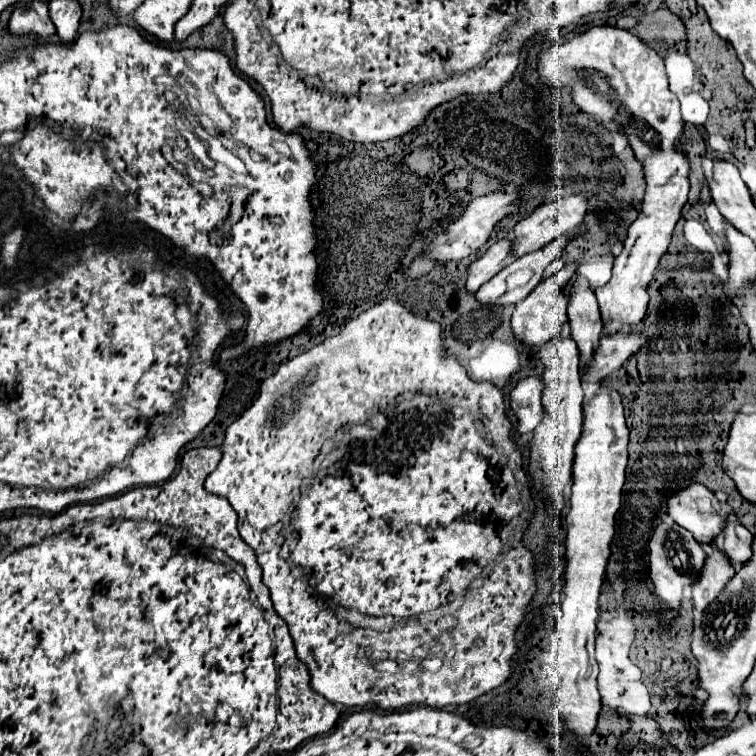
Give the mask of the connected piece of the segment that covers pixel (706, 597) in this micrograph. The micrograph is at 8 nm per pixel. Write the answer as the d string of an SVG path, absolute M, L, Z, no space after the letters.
M710 546L708 558L706 558L706 572L698 578L698 584L692 588L694 606L698 612L704 612L724 590L724 586L732 580L734 568L730 568L730 560L726 560L724 552L720 548Z

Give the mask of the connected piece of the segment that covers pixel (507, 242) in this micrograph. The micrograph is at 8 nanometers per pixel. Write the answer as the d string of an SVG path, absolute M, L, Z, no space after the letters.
M502 238L496 244L492 244L482 258L470 264L468 280L466 280L466 286L470 288L470 292L478 292L478 288L484 282L494 278L506 266L506 260L512 256L512 246L514 242L510 238Z

